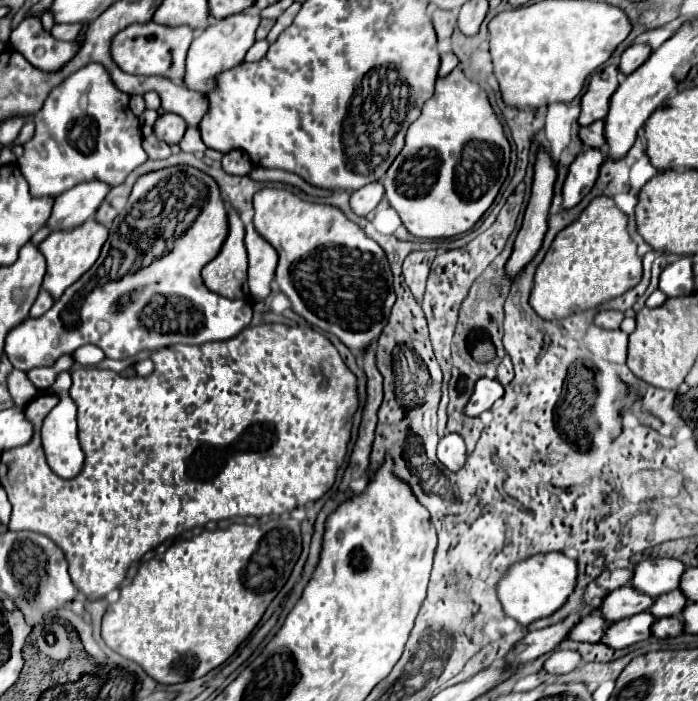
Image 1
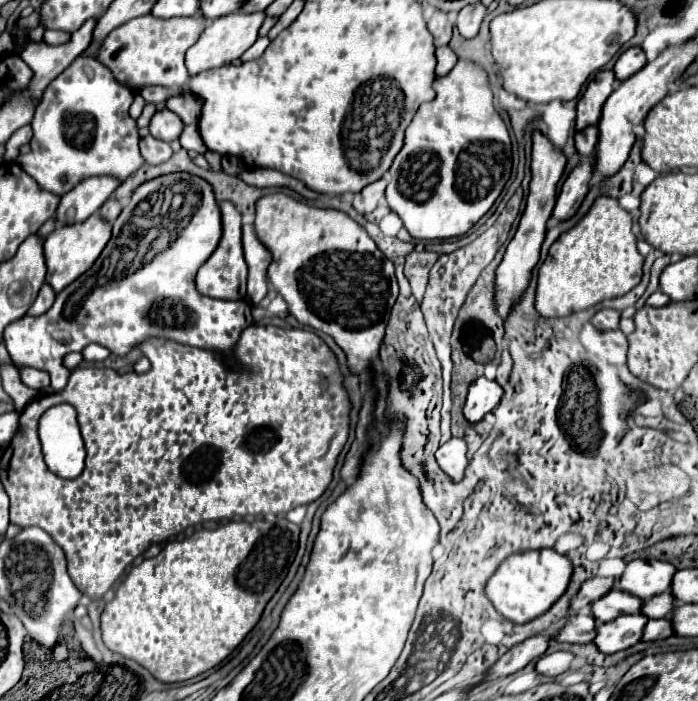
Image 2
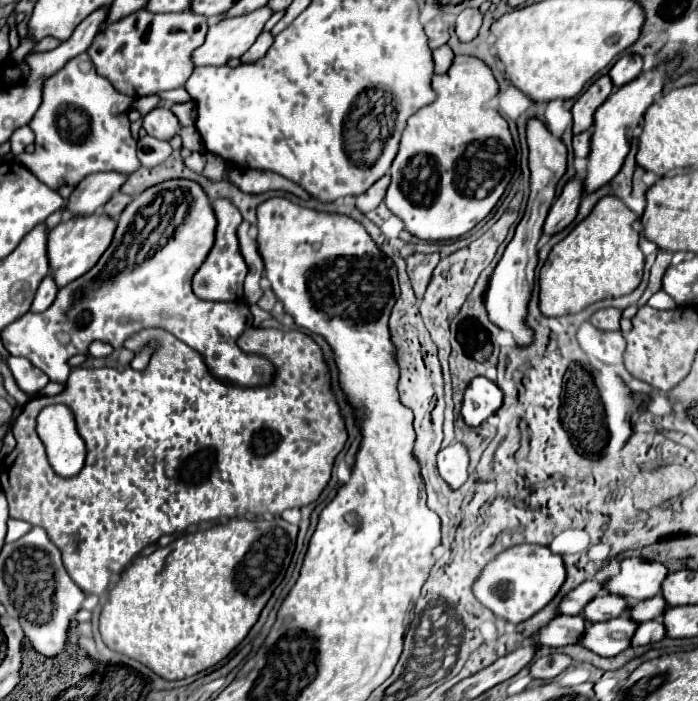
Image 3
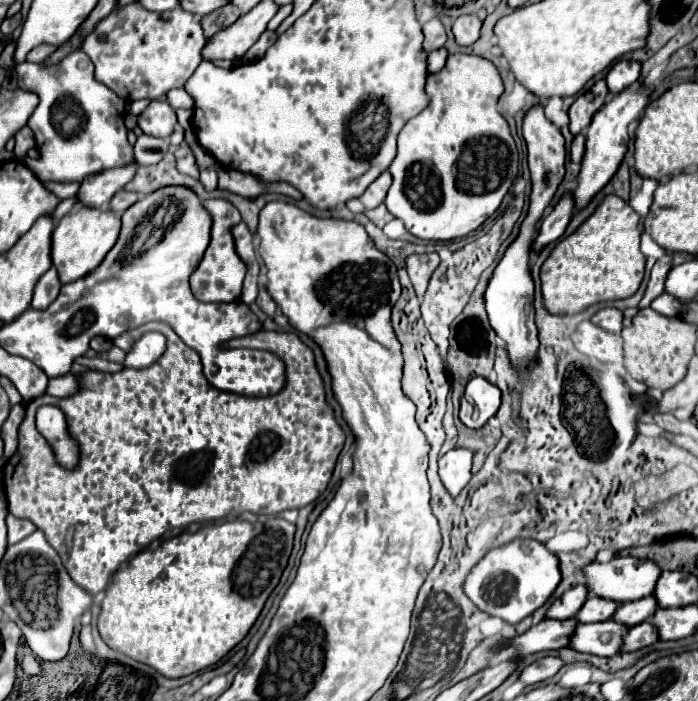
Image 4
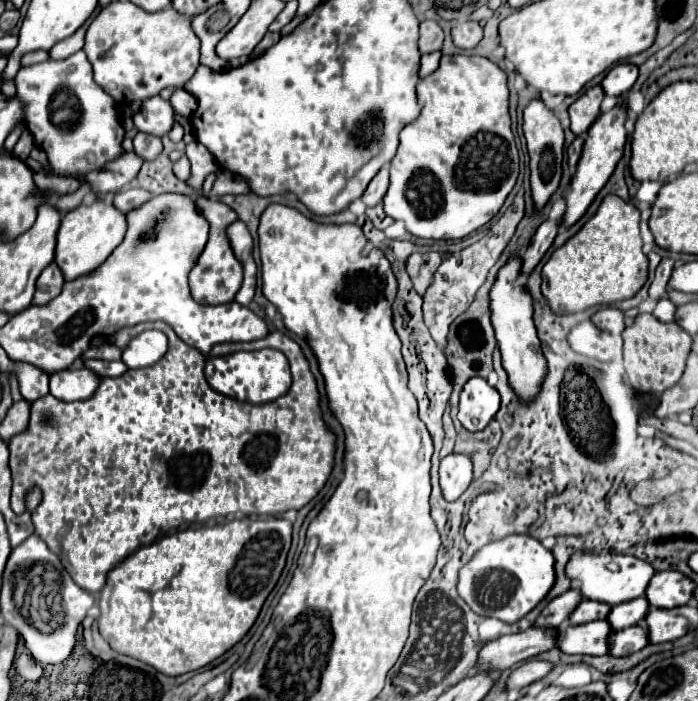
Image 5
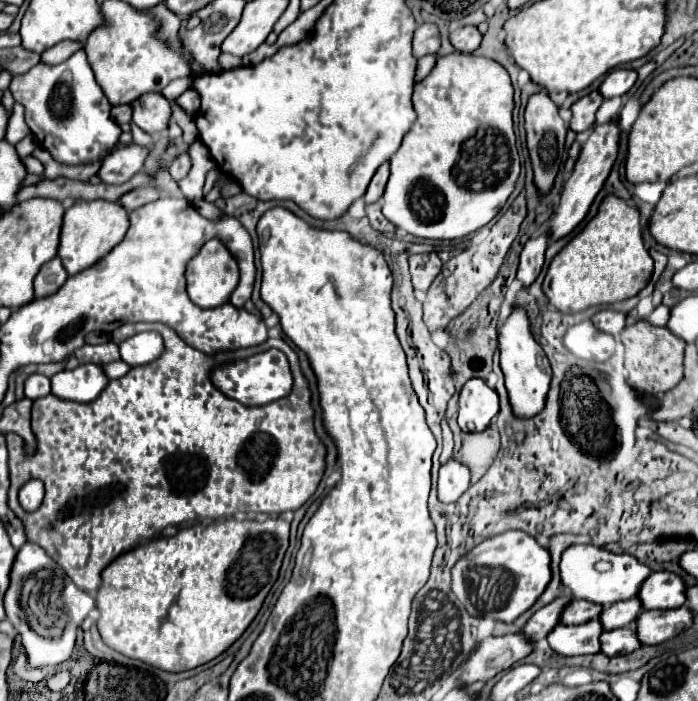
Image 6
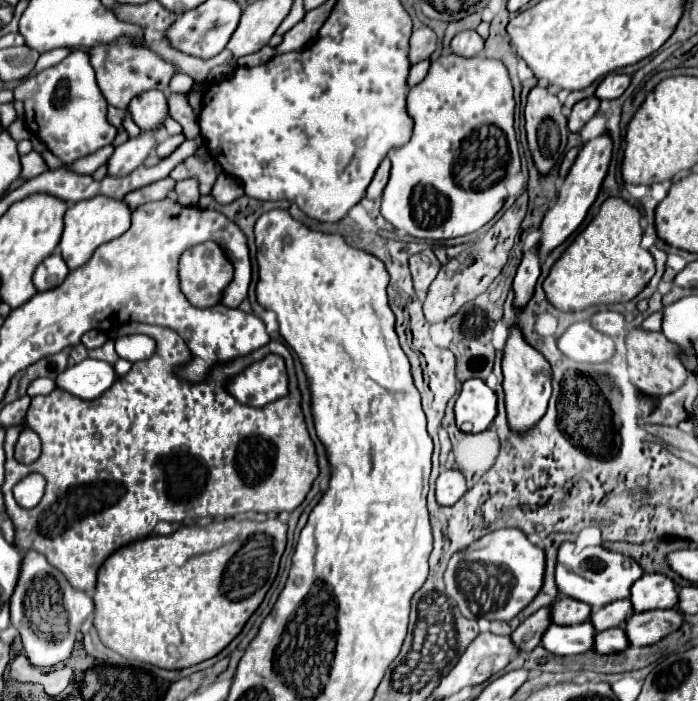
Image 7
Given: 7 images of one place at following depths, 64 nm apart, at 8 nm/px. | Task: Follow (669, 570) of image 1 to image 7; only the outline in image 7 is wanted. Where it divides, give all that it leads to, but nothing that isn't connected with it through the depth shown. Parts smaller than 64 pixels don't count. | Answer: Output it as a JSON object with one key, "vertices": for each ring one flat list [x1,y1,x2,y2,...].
{"vertices":[[564,542,558,550,558,564,556,564,558,590,574,600,588,602,594,610,614,602,614,600,630,598,632,584,642,576,644,576,644,570,634,558,610,552,602,546,586,546,582,550,578,550,576,544]]}

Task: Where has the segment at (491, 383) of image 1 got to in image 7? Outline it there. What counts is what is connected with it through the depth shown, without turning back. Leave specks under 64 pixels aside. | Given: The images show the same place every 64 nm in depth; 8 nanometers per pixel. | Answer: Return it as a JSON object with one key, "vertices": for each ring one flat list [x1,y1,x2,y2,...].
{"vertices":[[482,380,464,382,456,400,456,426,462,432,484,432,496,418,496,394]]}

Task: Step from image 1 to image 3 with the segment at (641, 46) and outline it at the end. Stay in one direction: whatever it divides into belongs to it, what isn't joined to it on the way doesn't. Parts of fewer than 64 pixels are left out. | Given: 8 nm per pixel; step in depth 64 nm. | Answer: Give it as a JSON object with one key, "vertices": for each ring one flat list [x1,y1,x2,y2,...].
{"vertices":[[626,54,612,66,612,70,608,74,616,86,622,86,622,84,634,80,640,72,642,72,642,56,640,54]]}

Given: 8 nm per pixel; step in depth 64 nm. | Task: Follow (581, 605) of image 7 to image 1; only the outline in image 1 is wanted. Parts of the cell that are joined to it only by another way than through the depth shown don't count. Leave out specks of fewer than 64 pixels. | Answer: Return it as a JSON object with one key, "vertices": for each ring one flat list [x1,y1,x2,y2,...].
{"vertices":[[622,586,608,594,600,606,600,614,608,618,608,622,618,622,622,618,630,618,632,614,640,614,644,610,650,610,654,604,648,594,632,588,632,586]]}

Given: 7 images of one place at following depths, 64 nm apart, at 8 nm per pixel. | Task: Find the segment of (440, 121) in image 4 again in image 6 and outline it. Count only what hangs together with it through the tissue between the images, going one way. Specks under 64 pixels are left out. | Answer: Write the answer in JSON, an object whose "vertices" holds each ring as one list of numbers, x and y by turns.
{"vertices":[[464,52,440,56,434,70,414,86,414,110,418,114,406,132,400,150,390,158,390,180,382,196,382,214,404,232,430,238,462,238,488,224,506,204,520,176,520,158,512,128,512,84,508,72,494,60]]}

